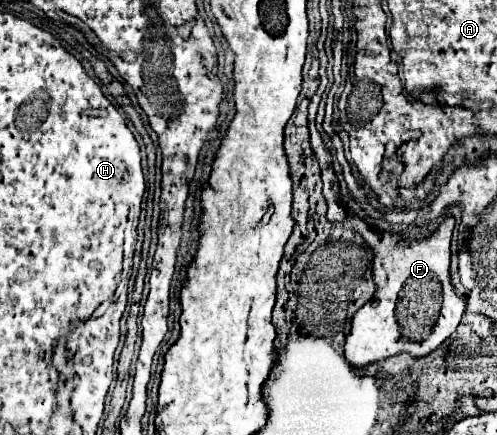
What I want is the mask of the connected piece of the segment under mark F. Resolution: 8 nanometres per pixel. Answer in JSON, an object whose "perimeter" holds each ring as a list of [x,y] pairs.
{"perimeter":[[[352,216],[352,228],[362,235],[374,251],[372,274],[376,294],[354,314],[352,330],[346,336],[344,354],[356,370],[362,370],[372,362],[390,358],[398,352],[406,352],[416,358],[434,352],[456,330],[466,308],[466,304],[454,294],[448,274],[450,240],[454,230],[452,218],[446,218],[428,240],[418,242],[400,240],[394,234],[382,236],[369,232],[374,229],[365,223],[361,218]]]}

